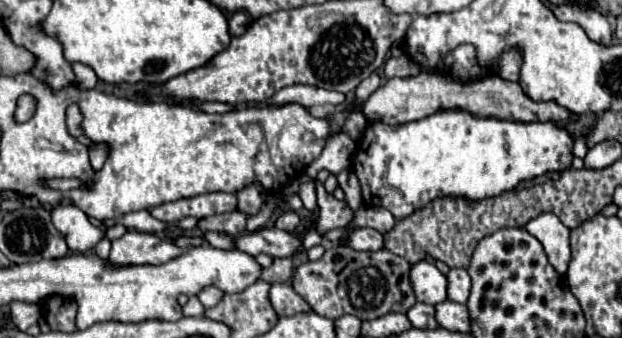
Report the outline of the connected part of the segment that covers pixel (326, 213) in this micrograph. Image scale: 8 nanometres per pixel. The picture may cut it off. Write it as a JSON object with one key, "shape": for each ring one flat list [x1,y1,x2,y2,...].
{"shape":[[316,181,316,193,318,193,318,221,316,221,316,231,324,235,330,229,346,227,352,219,352,209,348,207,346,201,338,201,334,195,330,195,322,183]]}

